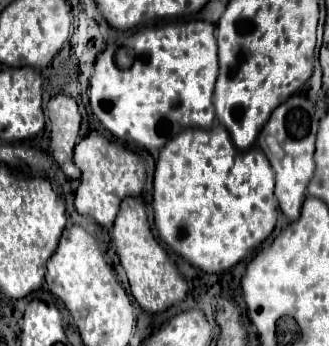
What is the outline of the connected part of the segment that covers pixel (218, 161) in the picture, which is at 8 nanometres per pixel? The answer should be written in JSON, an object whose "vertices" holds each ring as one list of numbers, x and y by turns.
{"vertices":[[223,125,211,129,185,129,159,153,153,181,153,209,159,237,193,267,205,273,223,273,255,251,277,222,275,176,259,147,237,149]]}

